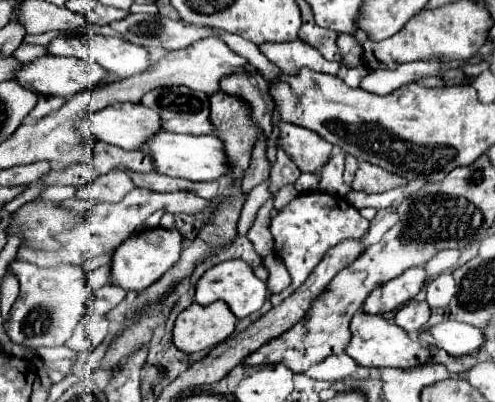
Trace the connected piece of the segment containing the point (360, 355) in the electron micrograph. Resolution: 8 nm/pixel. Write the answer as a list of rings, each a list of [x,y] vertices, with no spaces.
[[[357,311],[351,319],[351,343],[347,347],[347,355],[353,357],[363,367],[399,367],[409,369],[429,361],[429,349],[417,341],[413,341],[401,327],[389,323],[381,315],[369,315],[365,311]]]

